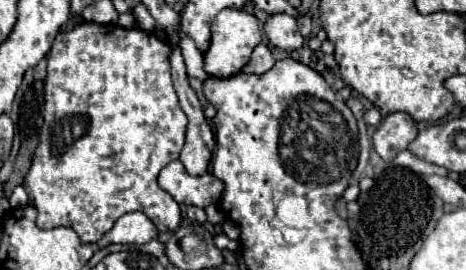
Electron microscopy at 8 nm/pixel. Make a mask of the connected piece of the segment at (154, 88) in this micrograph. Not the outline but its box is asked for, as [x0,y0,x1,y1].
[23,21,187,243]

